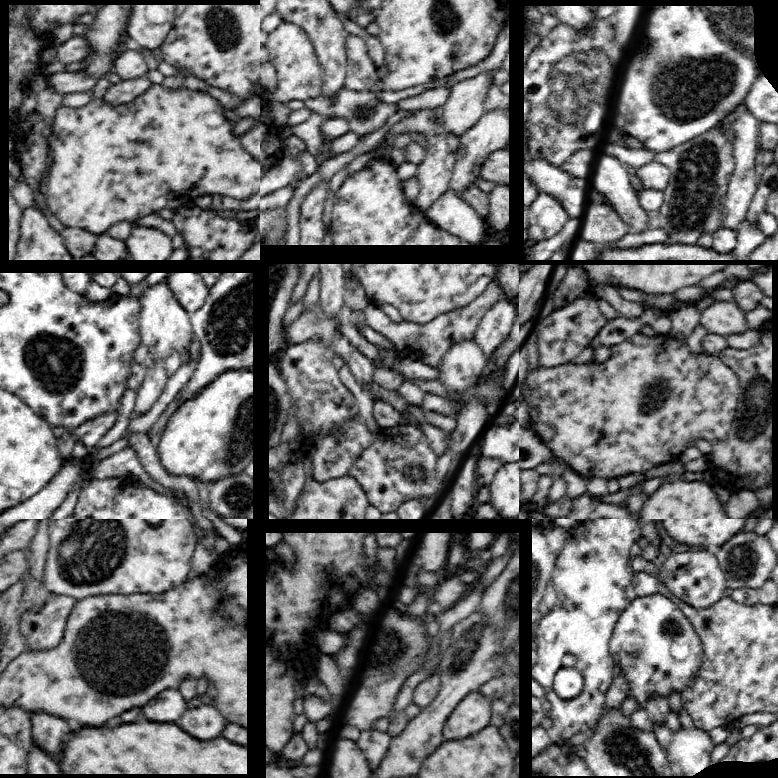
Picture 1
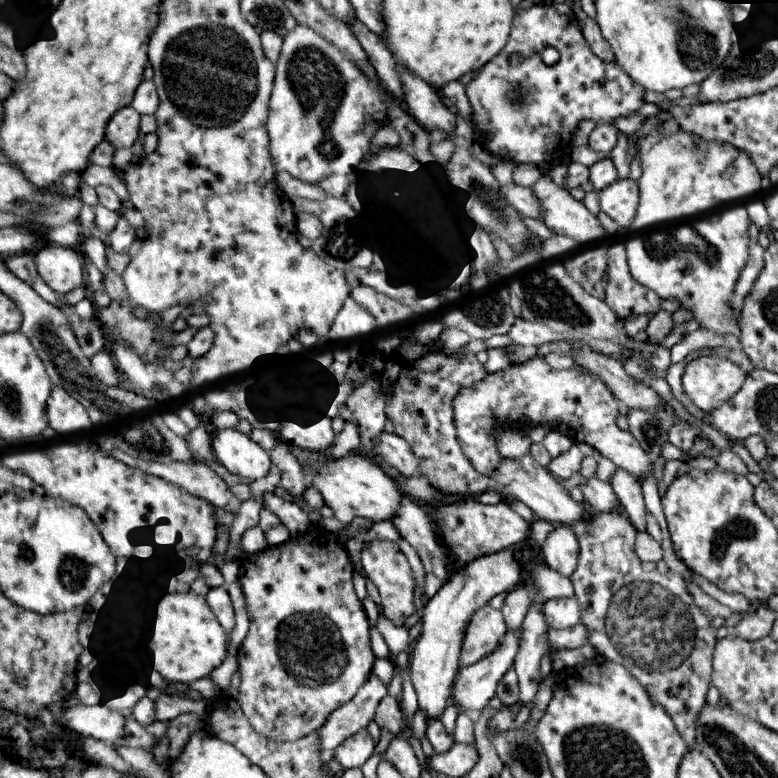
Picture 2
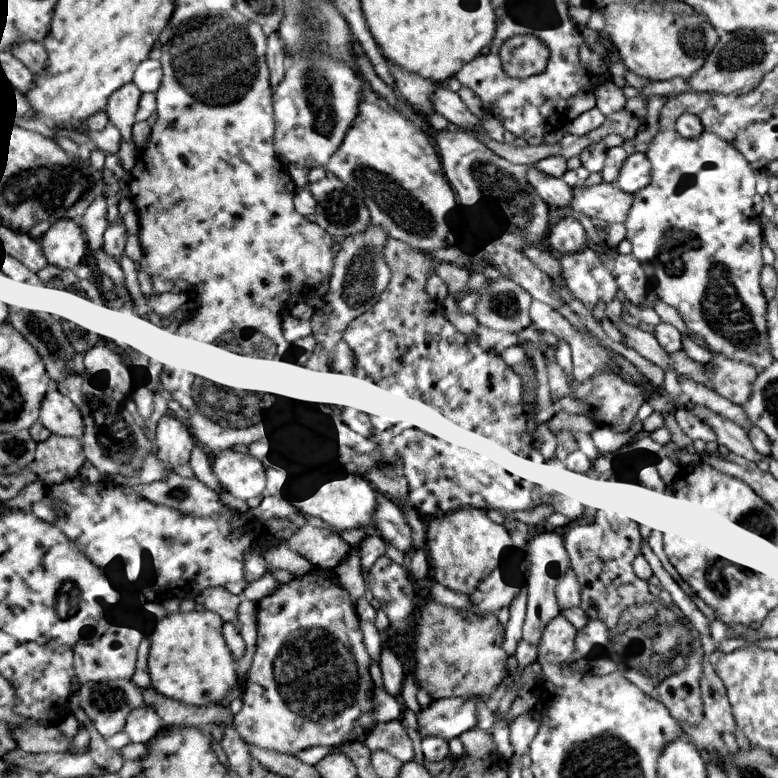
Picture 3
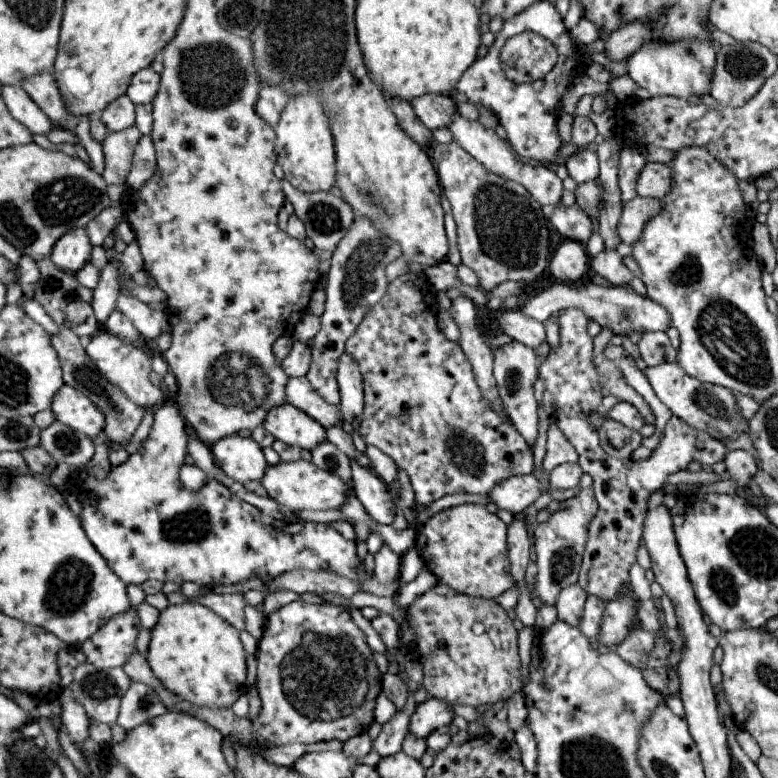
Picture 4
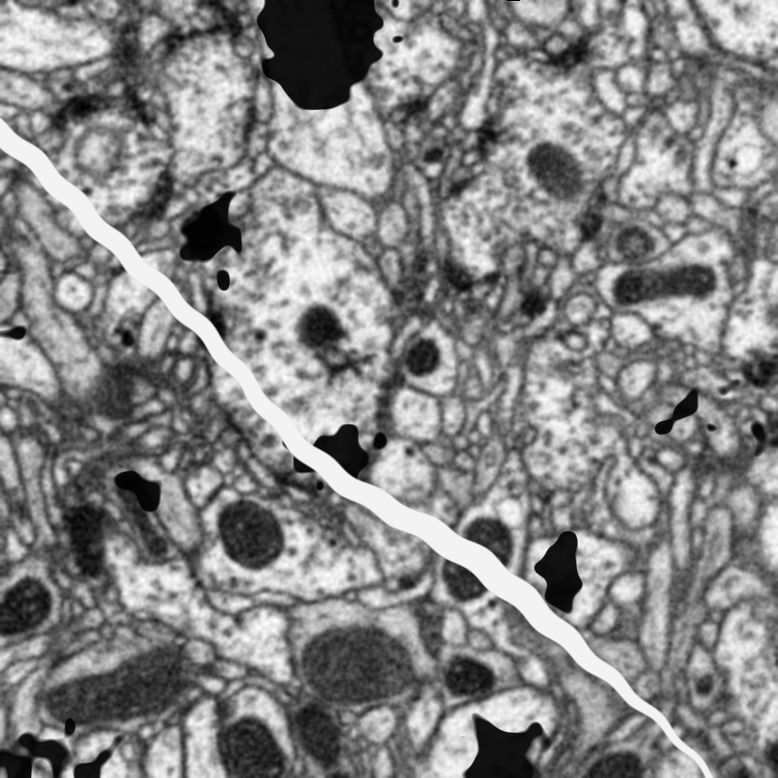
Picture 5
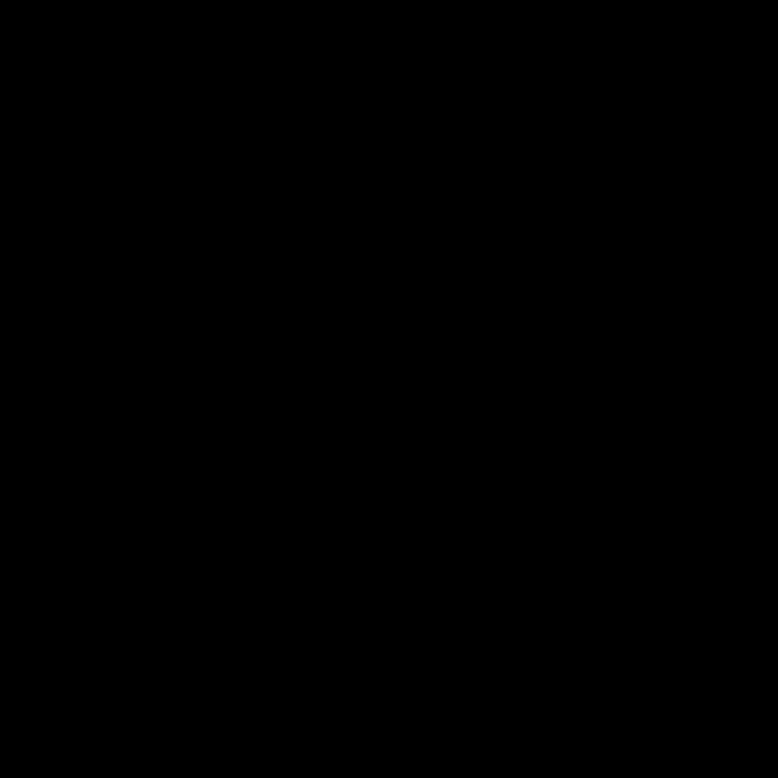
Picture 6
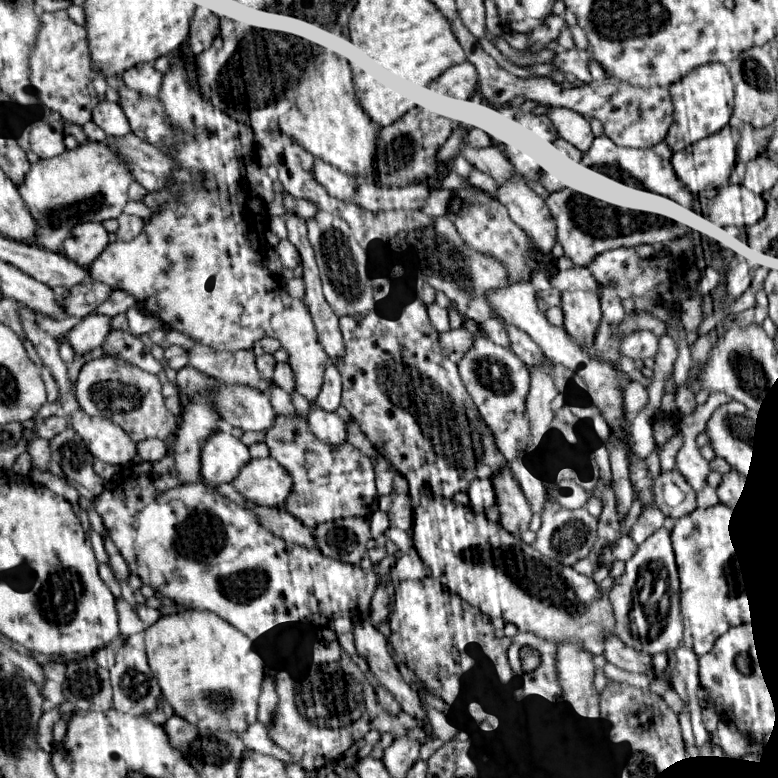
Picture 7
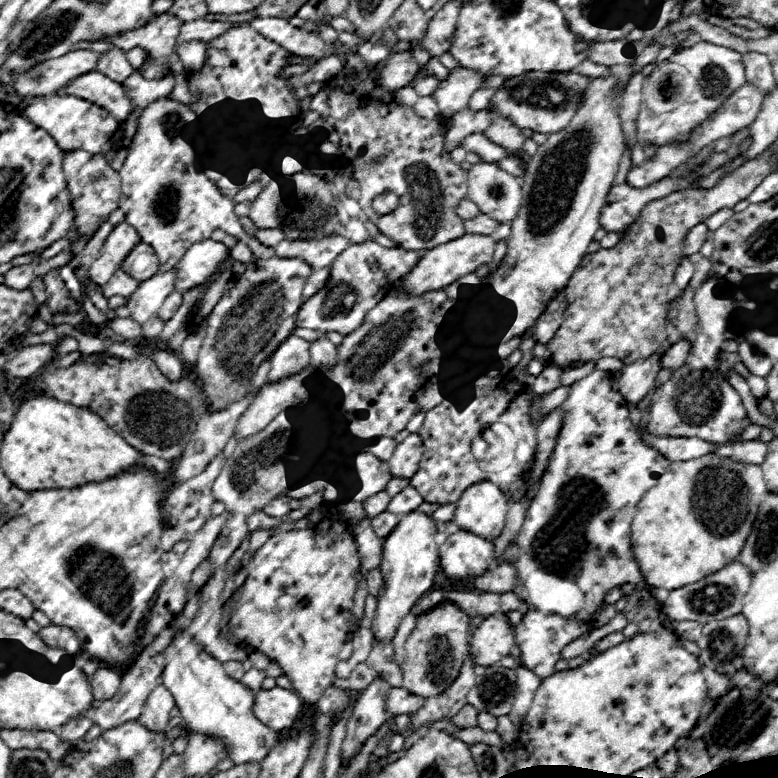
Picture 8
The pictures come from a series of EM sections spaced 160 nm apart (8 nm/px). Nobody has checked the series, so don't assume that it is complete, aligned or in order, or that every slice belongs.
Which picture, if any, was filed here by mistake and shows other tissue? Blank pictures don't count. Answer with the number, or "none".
5

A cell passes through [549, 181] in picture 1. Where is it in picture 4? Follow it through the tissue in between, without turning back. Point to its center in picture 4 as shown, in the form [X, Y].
[437, 713]

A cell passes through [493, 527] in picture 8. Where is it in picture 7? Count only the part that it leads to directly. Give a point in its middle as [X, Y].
[265, 482]

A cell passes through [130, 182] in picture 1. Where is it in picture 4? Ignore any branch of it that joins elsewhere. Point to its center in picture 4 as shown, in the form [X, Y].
[697, 260]

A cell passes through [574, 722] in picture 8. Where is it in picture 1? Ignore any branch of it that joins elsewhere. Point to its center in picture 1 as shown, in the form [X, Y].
[658, 649]

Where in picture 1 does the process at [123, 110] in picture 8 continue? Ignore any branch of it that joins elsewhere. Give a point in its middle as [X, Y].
[149, 248]

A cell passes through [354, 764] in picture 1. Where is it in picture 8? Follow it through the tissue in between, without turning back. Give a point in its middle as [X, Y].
[278, 707]

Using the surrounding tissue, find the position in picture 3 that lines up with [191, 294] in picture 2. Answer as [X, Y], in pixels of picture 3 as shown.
[191, 265]

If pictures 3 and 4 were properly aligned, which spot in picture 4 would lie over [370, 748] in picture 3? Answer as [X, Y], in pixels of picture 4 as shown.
[373, 739]

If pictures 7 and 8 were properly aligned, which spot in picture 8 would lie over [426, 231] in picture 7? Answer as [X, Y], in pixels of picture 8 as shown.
[213, 375]

